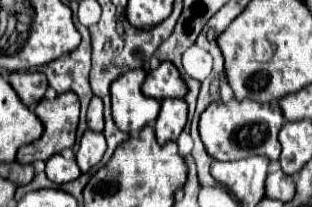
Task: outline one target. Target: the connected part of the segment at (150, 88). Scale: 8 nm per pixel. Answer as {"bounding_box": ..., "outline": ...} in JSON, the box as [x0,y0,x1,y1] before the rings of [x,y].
{"bounding_box":[143,61,187,99],"outline":[[[165,61],[157,69],[147,73],[147,79],[143,83],[143,93],[153,99],[167,99],[167,97],[181,99],[187,95],[187,85],[181,79],[177,67]]]}

